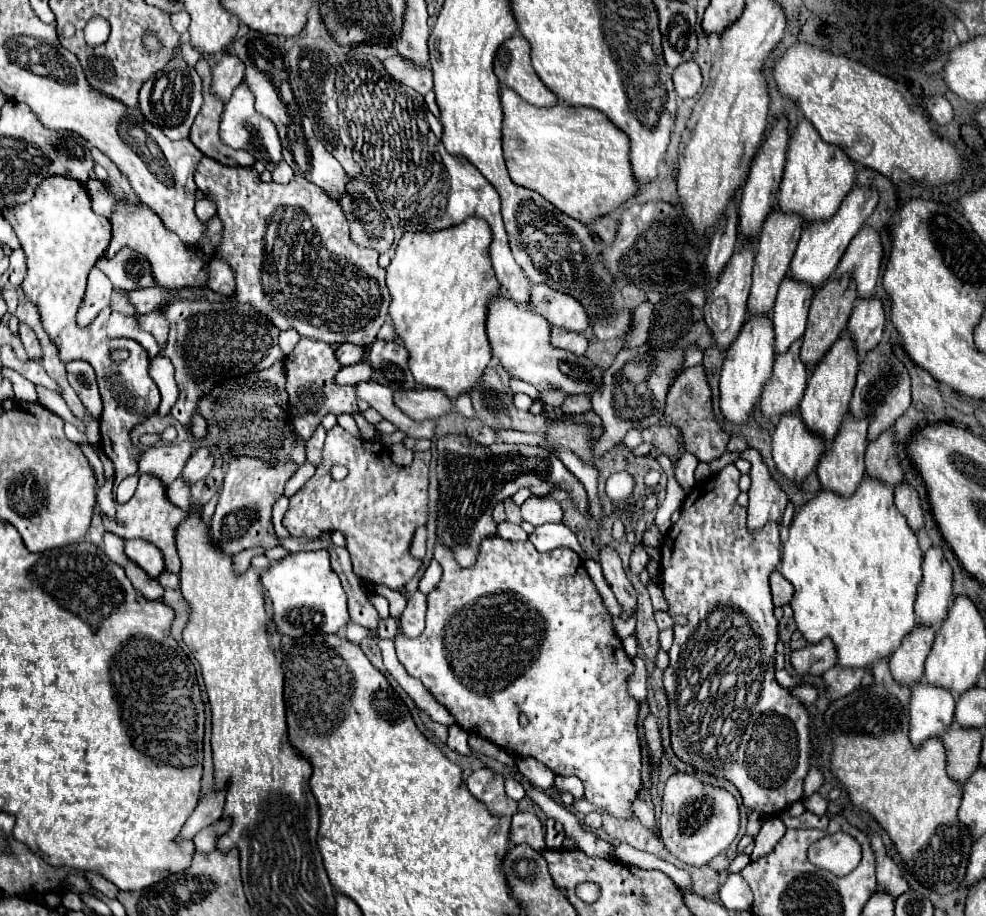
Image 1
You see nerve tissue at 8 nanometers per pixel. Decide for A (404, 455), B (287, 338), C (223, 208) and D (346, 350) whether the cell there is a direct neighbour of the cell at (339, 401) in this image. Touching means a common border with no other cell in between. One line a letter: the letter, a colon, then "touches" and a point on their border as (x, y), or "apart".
A: apart
B: touches (294, 347)
C: touches (317, 339)
D: touches (337, 358)

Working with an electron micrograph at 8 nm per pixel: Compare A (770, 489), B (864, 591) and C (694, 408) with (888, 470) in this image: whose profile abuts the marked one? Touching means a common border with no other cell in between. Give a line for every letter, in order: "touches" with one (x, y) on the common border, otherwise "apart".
A: apart
B: touches (880, 480)
C: apart

